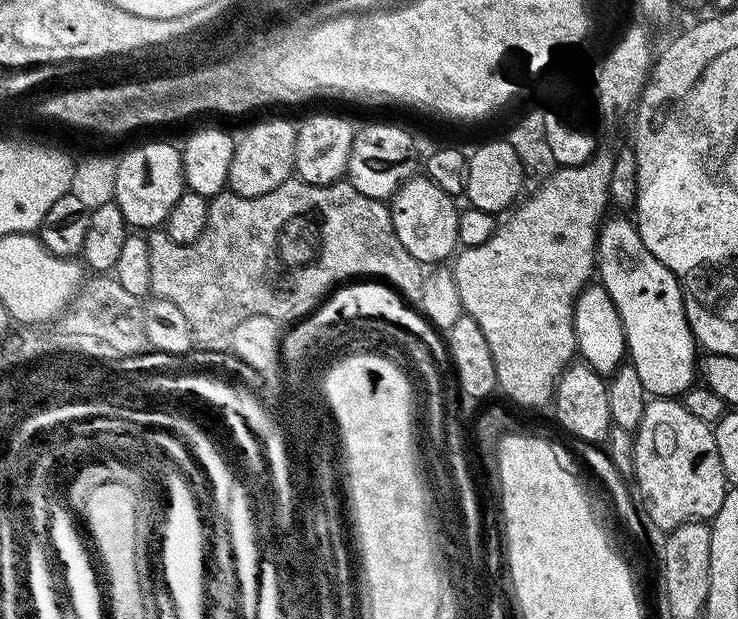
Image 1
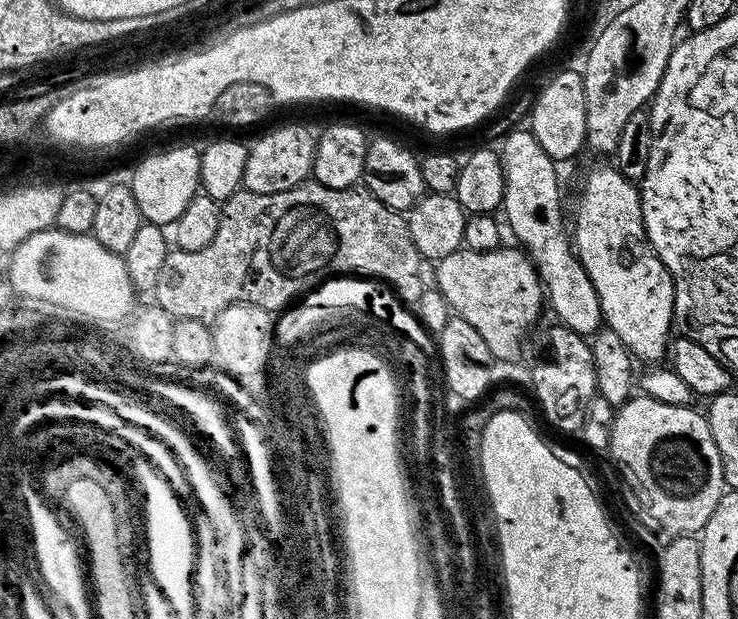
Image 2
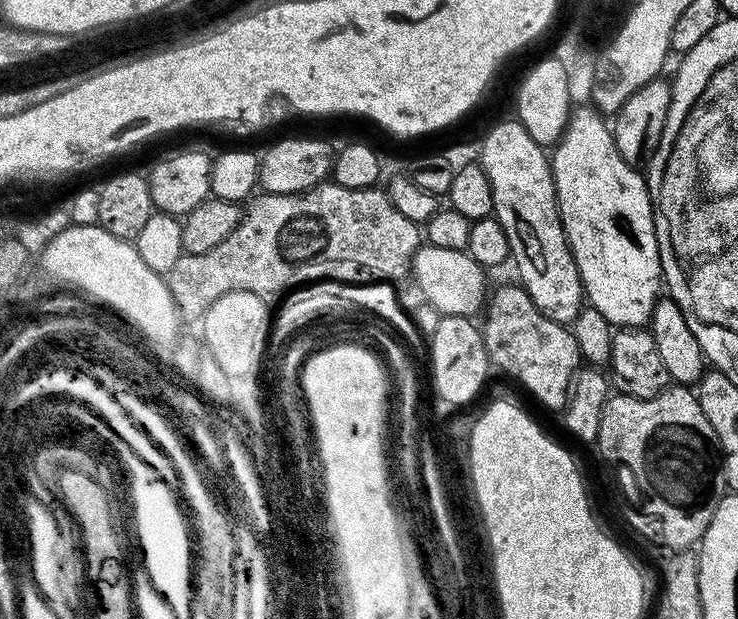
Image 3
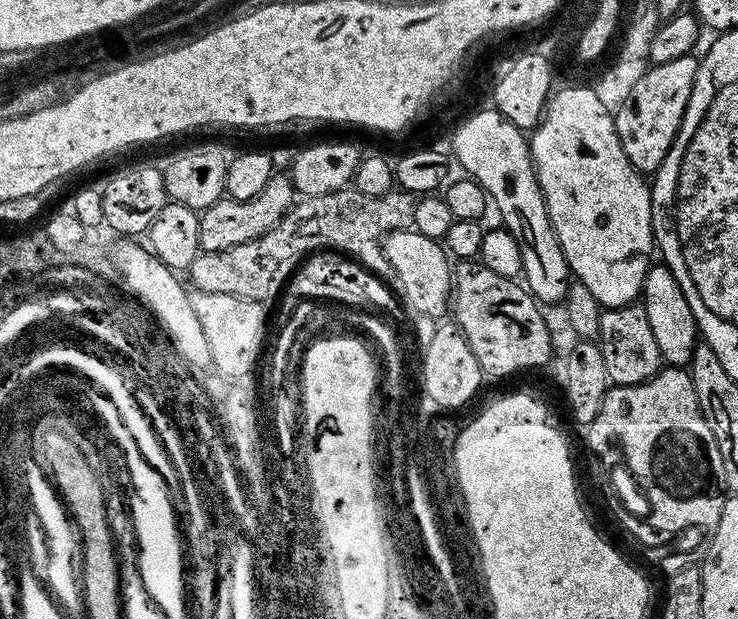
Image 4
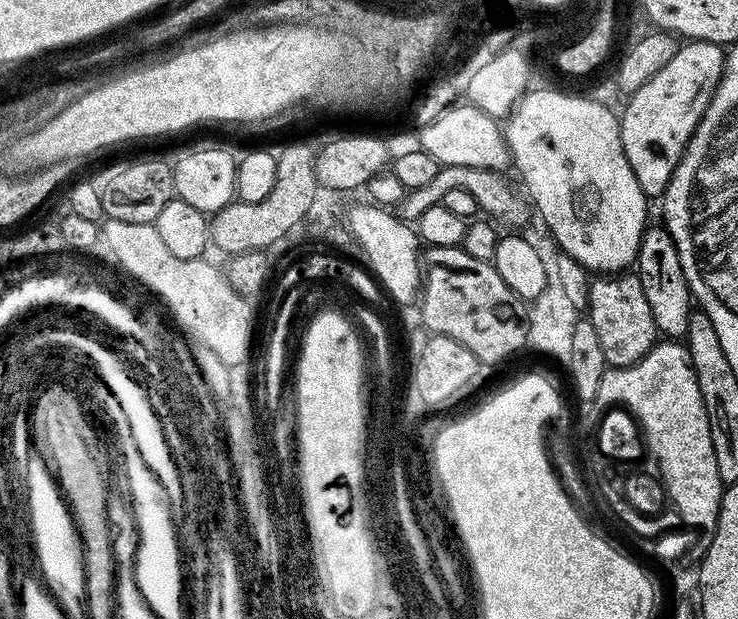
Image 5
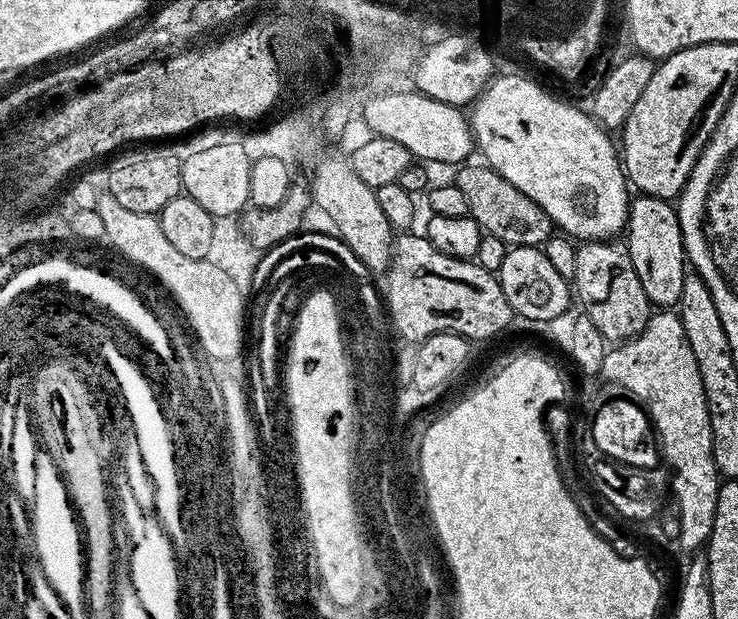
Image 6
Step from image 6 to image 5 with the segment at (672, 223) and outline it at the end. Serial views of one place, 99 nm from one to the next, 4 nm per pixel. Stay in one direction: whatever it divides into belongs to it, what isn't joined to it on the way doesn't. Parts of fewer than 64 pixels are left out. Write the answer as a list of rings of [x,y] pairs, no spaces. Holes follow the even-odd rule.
[[[645,227],[634,272],[642,282],[642,290],[646,290],[646,302],[650,302],[657,333],[664,338],[684,338],[688,334],[688,323],[694,311],[694,304],[686,274],[682,274],[682,262],[678,262],[678,242],[667,227],[652,227]]]

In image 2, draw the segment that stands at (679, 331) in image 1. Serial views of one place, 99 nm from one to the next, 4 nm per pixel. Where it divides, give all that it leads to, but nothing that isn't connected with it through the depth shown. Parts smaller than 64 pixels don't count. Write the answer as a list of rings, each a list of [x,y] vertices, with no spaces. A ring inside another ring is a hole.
[[[614,166],[594,169],[580,188],[580,197],[576,200],[574,251],[598,294],[598,302],[604,315],[603,323],[612,328],[618,338],[622,338],[622,342],[637,361],[663,361],[660,359],[669,355],[670,337],[673,335],[672,315],[676,312],[676,300],[678,304],[676,285],[648,240],[637,185],[626,179]]]

